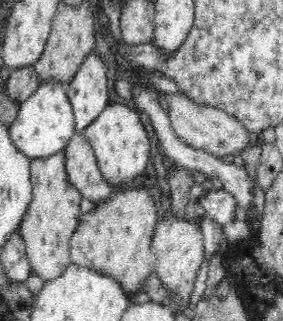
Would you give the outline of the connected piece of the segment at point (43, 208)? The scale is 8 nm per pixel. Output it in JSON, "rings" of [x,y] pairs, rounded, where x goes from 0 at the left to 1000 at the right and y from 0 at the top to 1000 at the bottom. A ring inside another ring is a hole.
{"rings":[[[226,467],[110,498],[113,617],[78,682],[71,720],[95,763],[95,801],[117,850],[145,869],[191,869],[251,816],[244,748],[279,692],[286,604],[237,545]]]}

